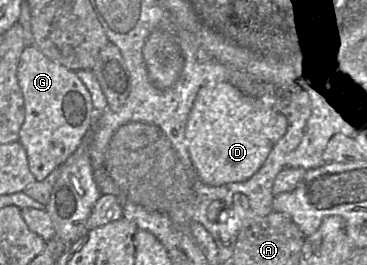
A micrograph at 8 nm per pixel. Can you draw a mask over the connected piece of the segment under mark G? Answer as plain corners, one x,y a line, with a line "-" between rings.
34,45
23,49
17,79
25,109
18,142
26,150
35,181
42,181
74,153
84,138
89,138
99,114
76,72
52,61

